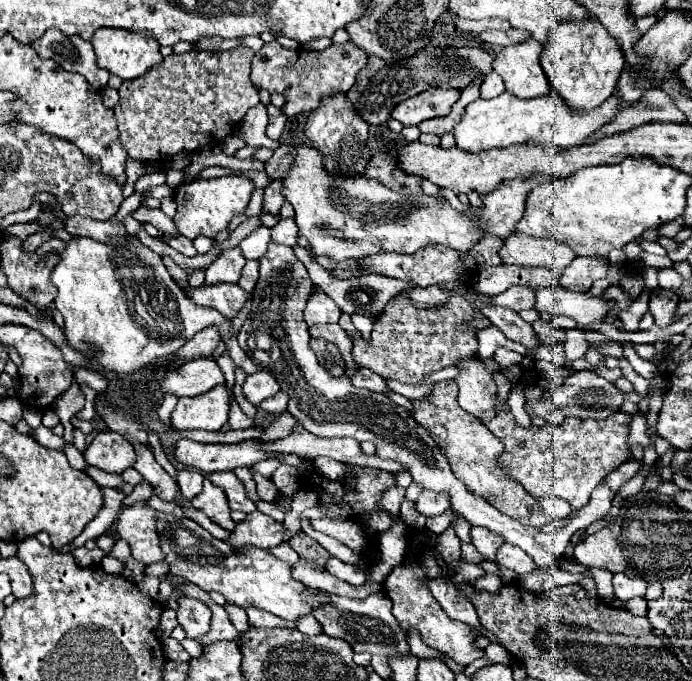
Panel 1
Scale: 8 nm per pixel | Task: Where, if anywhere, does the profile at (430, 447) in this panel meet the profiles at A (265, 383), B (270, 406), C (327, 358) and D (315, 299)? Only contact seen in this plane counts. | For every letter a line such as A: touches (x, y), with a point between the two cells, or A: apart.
A: touches (272, 375)
B: touches (288, 397)
C: touches (319, 361)
D: touches (305, 307)

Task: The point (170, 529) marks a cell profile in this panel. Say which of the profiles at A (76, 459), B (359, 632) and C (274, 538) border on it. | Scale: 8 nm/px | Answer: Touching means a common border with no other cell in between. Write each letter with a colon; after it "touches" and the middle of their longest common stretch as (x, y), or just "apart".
A: apart
B: touches (323, 605)
C: touches (245, 547)

